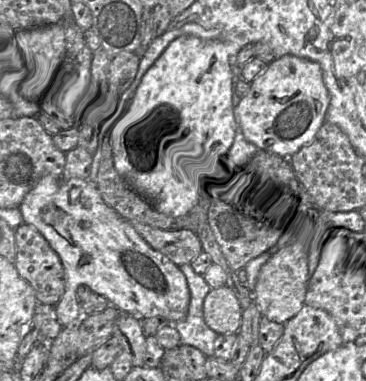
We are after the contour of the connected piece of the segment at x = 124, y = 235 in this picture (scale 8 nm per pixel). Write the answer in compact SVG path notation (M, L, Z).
M46 175L26 195L19 210L24 224L35 226L63 263L65 292L55 306L55 317L63 328L70 324L76 324L83 316L77 298L77 288L80 285L86 285L93 292L107 298L111 306L117 307L120 312L126 312L139 319L163 315L171 322L176 323L186 316L191 296L187 279L180 266L160 251L153 249L129 221L105 203L97 188L96 181L88 178Z

